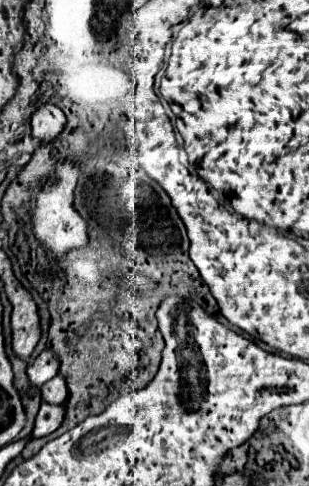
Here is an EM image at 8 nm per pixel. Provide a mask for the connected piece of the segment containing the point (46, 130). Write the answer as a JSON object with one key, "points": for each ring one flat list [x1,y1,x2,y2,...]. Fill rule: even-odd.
{"points":[[52,101,38,103,36,111,32,113,32,137,40,139,42,143,48,143,64,129,64,123,66,117,58,105,54,105]]}

